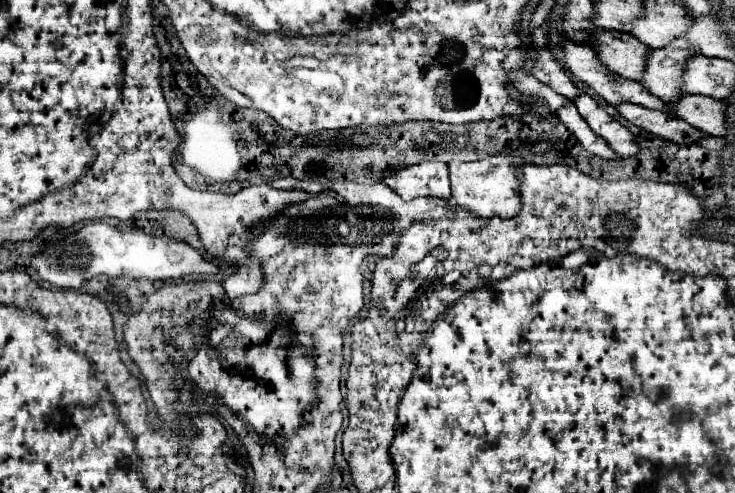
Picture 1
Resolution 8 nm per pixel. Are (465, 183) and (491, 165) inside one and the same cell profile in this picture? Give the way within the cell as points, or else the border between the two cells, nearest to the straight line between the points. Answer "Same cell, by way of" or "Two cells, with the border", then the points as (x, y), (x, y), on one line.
Same cell, by way of (469, 177)

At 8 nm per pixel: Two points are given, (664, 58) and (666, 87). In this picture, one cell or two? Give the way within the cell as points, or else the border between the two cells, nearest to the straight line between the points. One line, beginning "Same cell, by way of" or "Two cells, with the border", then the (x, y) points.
Same cell, by way of (653, 70)

